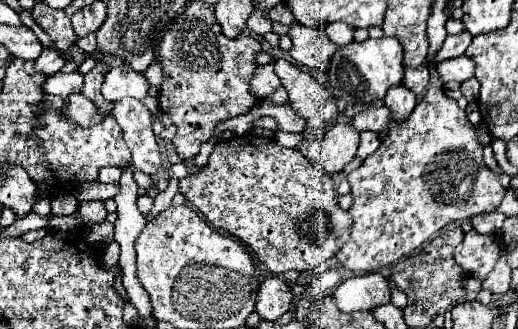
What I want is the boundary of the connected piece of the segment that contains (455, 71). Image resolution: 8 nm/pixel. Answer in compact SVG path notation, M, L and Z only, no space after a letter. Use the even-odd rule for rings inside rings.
M458 57L458 59L450 59L446 63L438 63L438 73L442 77L442 81L458 81L464 83L468 79L474 77L474 61L470 57Z

